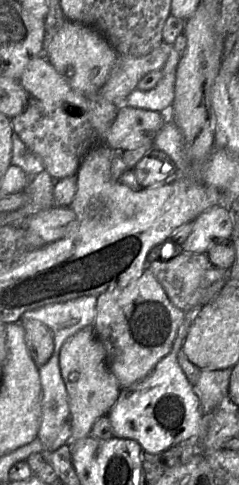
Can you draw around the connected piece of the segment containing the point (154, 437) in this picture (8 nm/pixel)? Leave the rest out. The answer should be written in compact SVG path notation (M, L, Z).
M169 353L151 373L134 385L121 389L107 416L113 437L133 439L144 453L157 454L197 435L203 414L198 397L177 361L177 353Z

